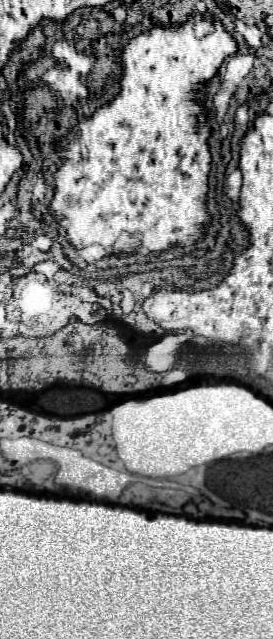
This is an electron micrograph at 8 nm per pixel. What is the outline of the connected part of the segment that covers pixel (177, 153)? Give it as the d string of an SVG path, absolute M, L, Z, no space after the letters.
M185 22L177 28L151 28L147 34L139 34L137 38L133 38L121 54L123 60L123 80L121 80L121 92L105 106L101 106L91 118L83 120L79 124L79 138L73 144L67 144L61 152L61 158L65 158L63 166L55 172L55 196L51 202L51 212L55 214L55 218L59 220L61 226L65 226L67 230L67 240L75 246L75 248L83 248L87 244L101 244L103 248L107 248L111 254L125 254L125 252L135 252L139 246L145 246L149 250L149 254L159 254L163 250L167 250L169 246L177 244L177 246L189 246L195 244L201 238L201 230L203 226L209 222L207 210L205 210L205 198L207 198L207 176L211 170L211 154L209 154L209 146L207 146L207 138L209 138L209 126L205 124L205 118L201 116L205 112L205 108L201 104L197 104L197 98L203 100L203 92L195 92L201 90L201 84L209 82L221 62L229 56L237 52L237 42L233 40L233 36L229 36L225 32L223 26L213 26L213 30L209 30L205 36L197 36L195 32L195 22Z

